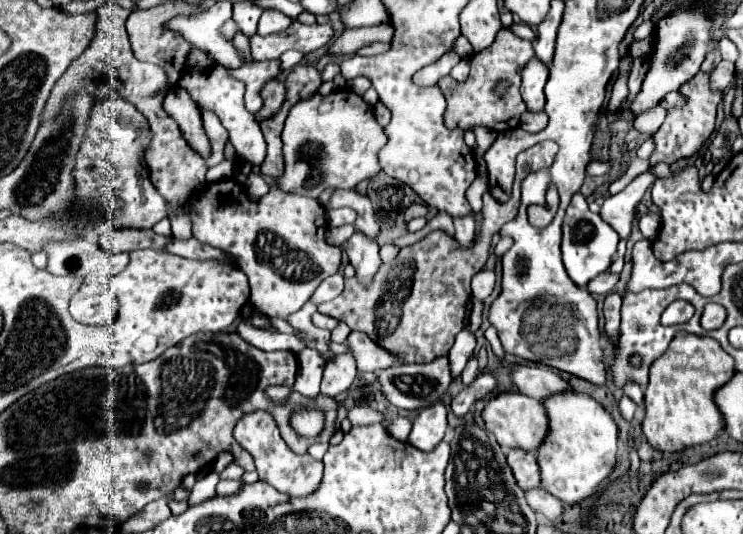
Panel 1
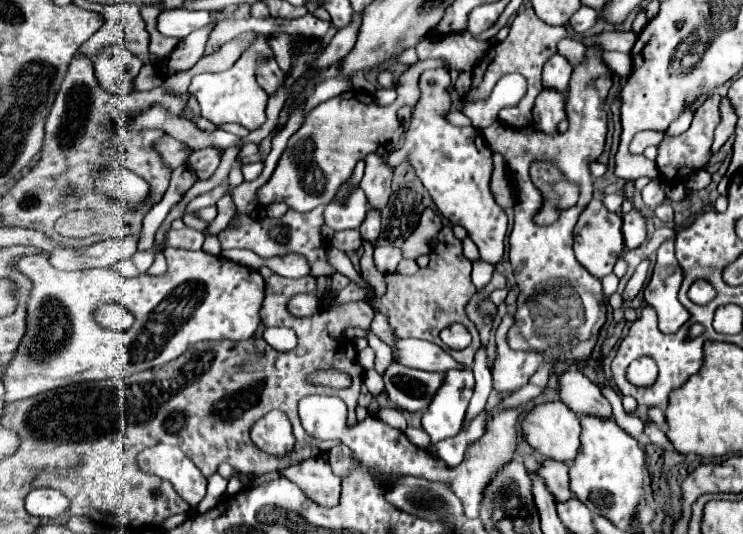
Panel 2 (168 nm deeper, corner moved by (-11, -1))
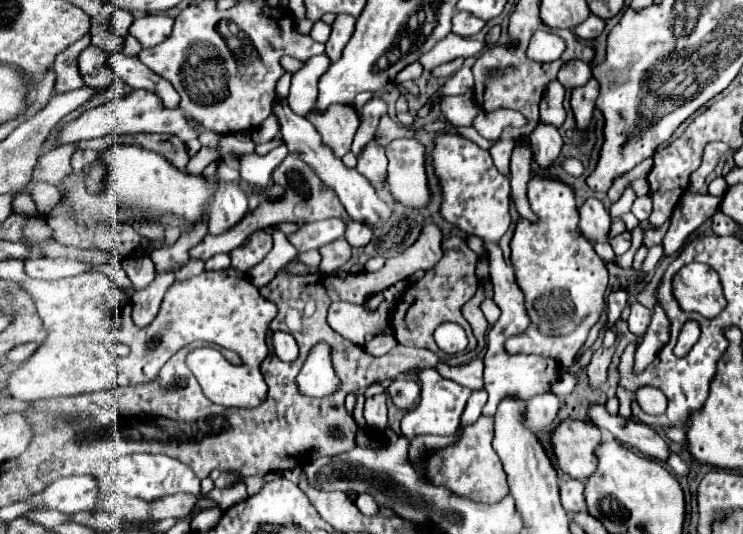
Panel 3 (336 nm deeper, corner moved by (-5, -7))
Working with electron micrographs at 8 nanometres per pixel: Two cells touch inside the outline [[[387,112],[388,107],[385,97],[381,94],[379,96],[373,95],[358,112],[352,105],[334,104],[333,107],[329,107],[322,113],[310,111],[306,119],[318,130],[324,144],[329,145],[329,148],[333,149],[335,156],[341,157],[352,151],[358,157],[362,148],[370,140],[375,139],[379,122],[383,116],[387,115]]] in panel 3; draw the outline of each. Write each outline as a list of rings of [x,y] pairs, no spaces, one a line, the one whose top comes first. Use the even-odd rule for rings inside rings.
[[[381,95],[372,96],[366,104],[358,111],[360,126],[355,134],[351,151],[358,157],[362,148],[375,139],[378,125],[383,116],[387,115],[388,107],[385,97]]]
[[[334,104],[322,113],[310,111],[306,119],[318,130],[324,144],[333,149],[335,156],[341,157],[351,152],[360,126],[359,113],[352,105]]]

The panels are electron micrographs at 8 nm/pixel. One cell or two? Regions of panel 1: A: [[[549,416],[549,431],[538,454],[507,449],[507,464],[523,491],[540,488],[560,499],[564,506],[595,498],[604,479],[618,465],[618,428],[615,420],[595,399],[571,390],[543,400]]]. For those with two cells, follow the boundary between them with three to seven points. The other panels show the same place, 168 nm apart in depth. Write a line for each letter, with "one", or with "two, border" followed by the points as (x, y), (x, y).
A: two, border (536, 454), (535, 458), (540, 474), (540, 487)

